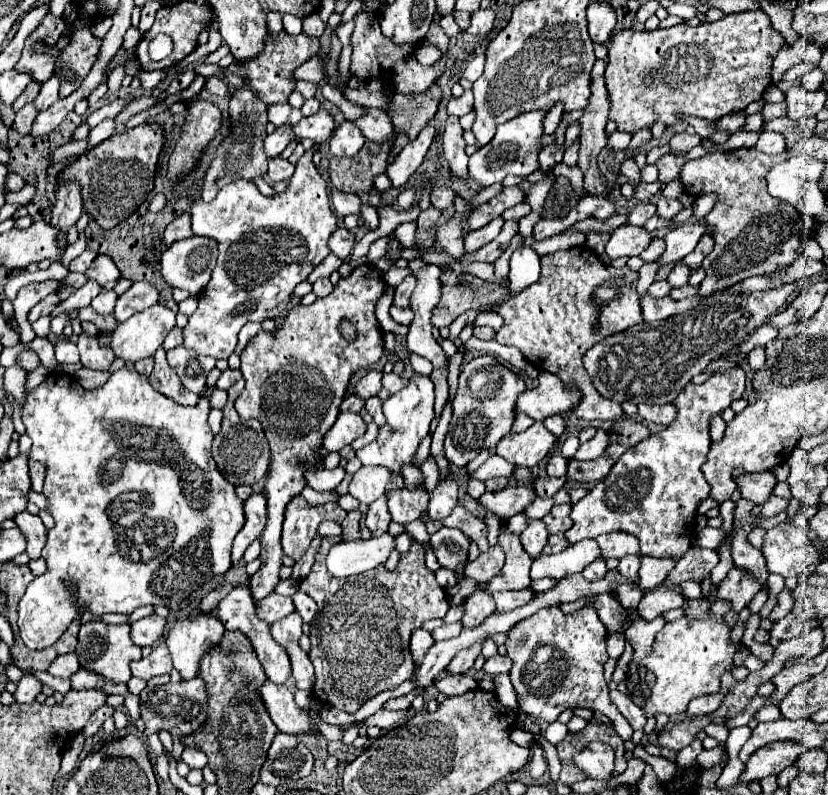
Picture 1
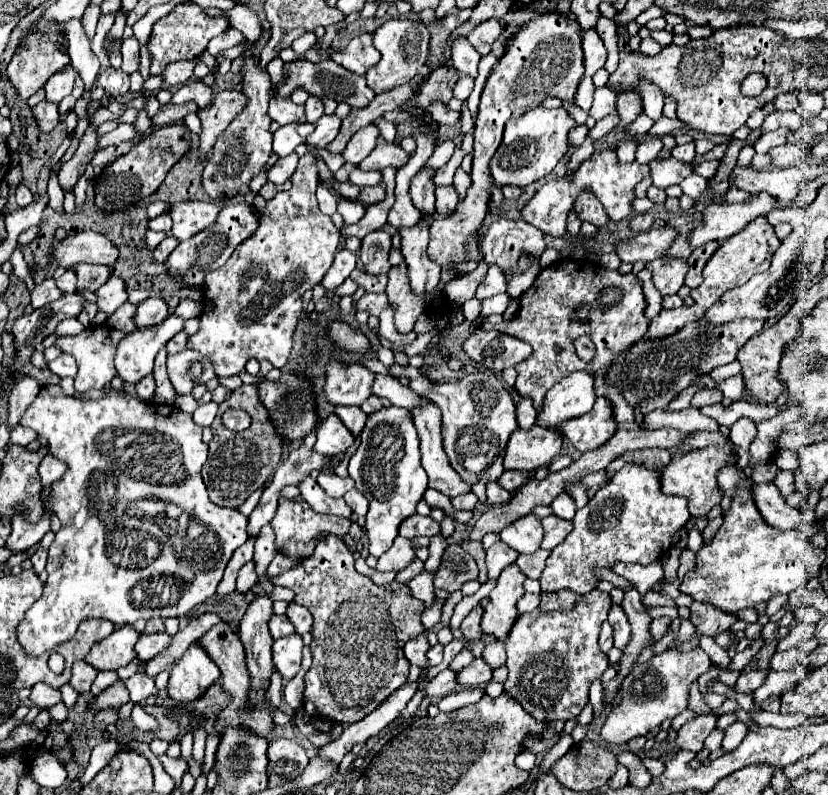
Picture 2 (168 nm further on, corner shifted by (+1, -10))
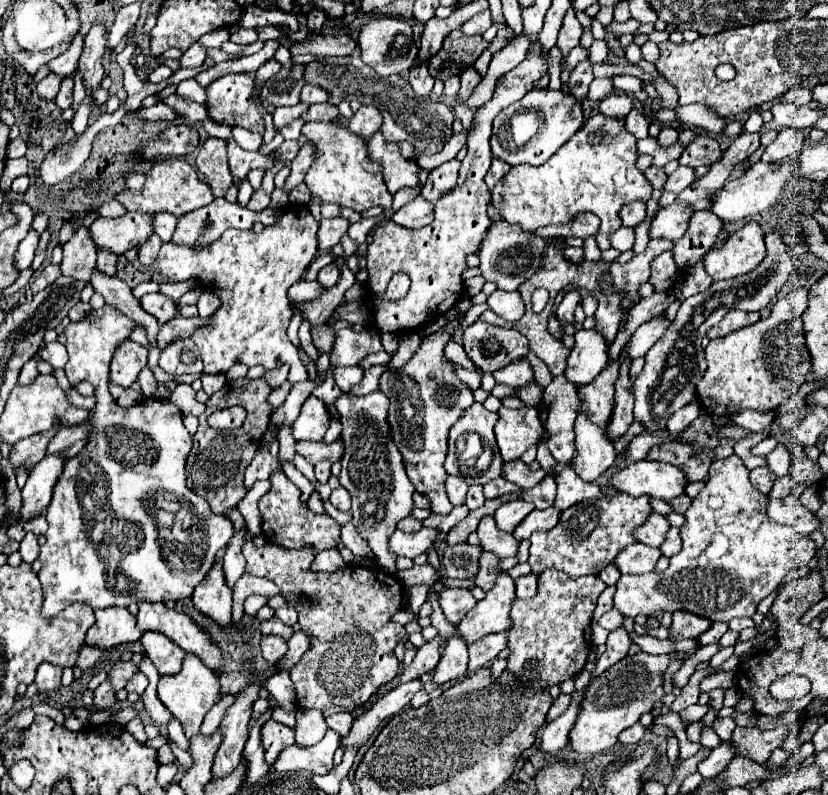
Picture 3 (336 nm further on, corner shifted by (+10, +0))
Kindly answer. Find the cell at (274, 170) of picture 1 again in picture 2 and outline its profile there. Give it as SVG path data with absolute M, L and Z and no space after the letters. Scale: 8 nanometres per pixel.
M268 181L268 183L260 189L260 195L262 195L266 201L270 201L278 191L286 191L286 189L290 189L290 181L286 181L286 183L282 183L282 185L276 185L276 183Z

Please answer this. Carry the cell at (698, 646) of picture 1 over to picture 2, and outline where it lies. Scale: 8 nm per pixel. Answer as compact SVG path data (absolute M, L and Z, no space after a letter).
M700 647L692 651L666 649L654 655L642 665L634 665L632 673L622 681L622 701L614 707L602 727L602 737L606 743L626 743L632 737L646 735L650 729L660 727L664 719L674 719L684 709L688 709L690 687L698 681L702 673L712 667L712 659Z

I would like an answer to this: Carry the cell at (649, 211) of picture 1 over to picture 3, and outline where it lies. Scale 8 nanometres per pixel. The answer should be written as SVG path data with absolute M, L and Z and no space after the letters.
M633 201L633 203L627 203L625 209L619 211L619 217L621 217L621 223L625 227L635 227L639 225L641 221L645 221L647 217L647 205L643 201Z

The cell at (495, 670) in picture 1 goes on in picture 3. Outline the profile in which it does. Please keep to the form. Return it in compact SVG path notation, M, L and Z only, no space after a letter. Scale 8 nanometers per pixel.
M451 637L447 641L441 661L433 669L433 681L437 685L443 685L447 681L459 679L467 671L467 661L469 661L469 655L467 655L465 641L461 641L461 637Z

